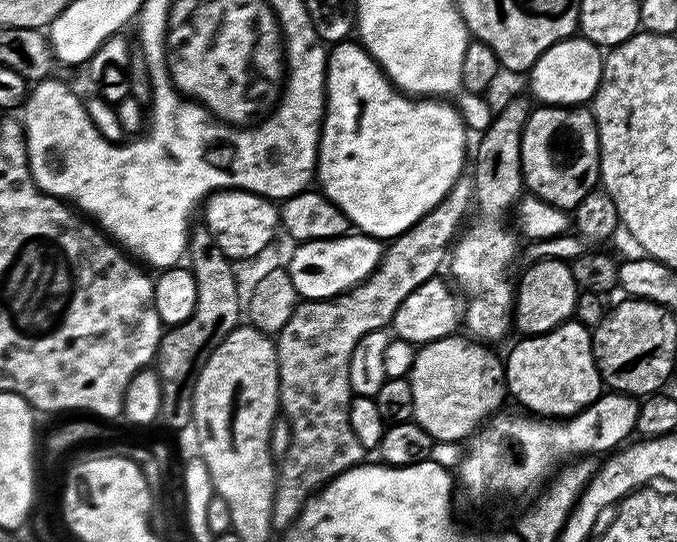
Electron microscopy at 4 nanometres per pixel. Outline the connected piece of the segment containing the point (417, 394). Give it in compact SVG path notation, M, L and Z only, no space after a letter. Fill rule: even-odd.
M442 336L416 348L410 379L412 382L412 415L414 424L427 432L433 441L460 440L471 437L491 417L501 411L502 405L492 400L502 392L502 364L496 361L489 345L476 340Z

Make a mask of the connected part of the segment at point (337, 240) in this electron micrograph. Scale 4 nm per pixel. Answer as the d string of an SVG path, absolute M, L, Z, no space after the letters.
M345 234L323 240L306 240L295 245L296 249L292 252L292 265L288 264L286 269L292 277L297 293L304 295L305 292L309 301L327 301L337 294L344 294L355 289L357 285L368 280L376 272L380 267L385 245L368 234L352 235Z

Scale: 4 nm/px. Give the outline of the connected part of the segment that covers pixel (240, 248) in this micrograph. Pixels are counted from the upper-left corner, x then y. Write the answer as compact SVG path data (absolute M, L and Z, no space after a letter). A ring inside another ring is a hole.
M228 187L213 191L203 208L203 223L216 237L218 246L222 246L225 254L236 262L266 251L268 243L276 236L276 228L278 232L281 227L279 207L269 197L246 192L242 188Z

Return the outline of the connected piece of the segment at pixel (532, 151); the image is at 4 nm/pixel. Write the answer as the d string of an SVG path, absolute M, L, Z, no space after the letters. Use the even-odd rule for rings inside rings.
M536 106L533 112L527 113L524 121L524 129L520 135L520 175L522 184L525 189L531 192L531 195L539 196L548 204L553 204L556 208L565 210L574 210L578 206L578 202L582 202L582 198L586 198L586 194L592 192L592 189L601 183L600 179L600 132L596 128L596 117L593 109L588 106Z

